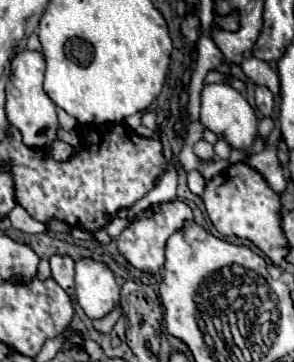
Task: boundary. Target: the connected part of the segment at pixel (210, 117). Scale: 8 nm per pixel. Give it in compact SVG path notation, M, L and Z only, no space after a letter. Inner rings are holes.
M205 84L201 90L201 124L227 140L233 148L249 150L257 136L257 116L251 104L229 84Z

